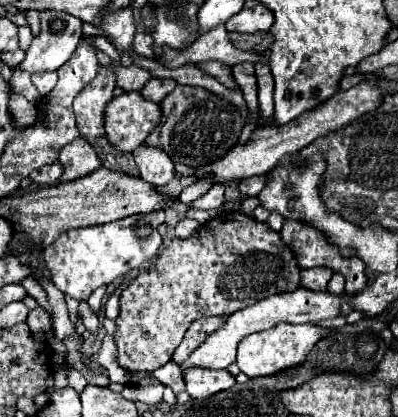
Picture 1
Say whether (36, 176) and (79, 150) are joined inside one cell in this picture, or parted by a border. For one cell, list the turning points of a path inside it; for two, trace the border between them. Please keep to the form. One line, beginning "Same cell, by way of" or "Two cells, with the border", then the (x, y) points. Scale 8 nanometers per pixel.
Two cells, with the border (58, 161), (61, 163), (61, 166), (63, 167), (63, 175), (59, 180), (60, 183)

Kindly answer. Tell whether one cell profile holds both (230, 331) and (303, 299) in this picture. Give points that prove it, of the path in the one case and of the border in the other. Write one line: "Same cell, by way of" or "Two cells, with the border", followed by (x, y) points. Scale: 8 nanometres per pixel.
Same cell, by way of (270, 306)

